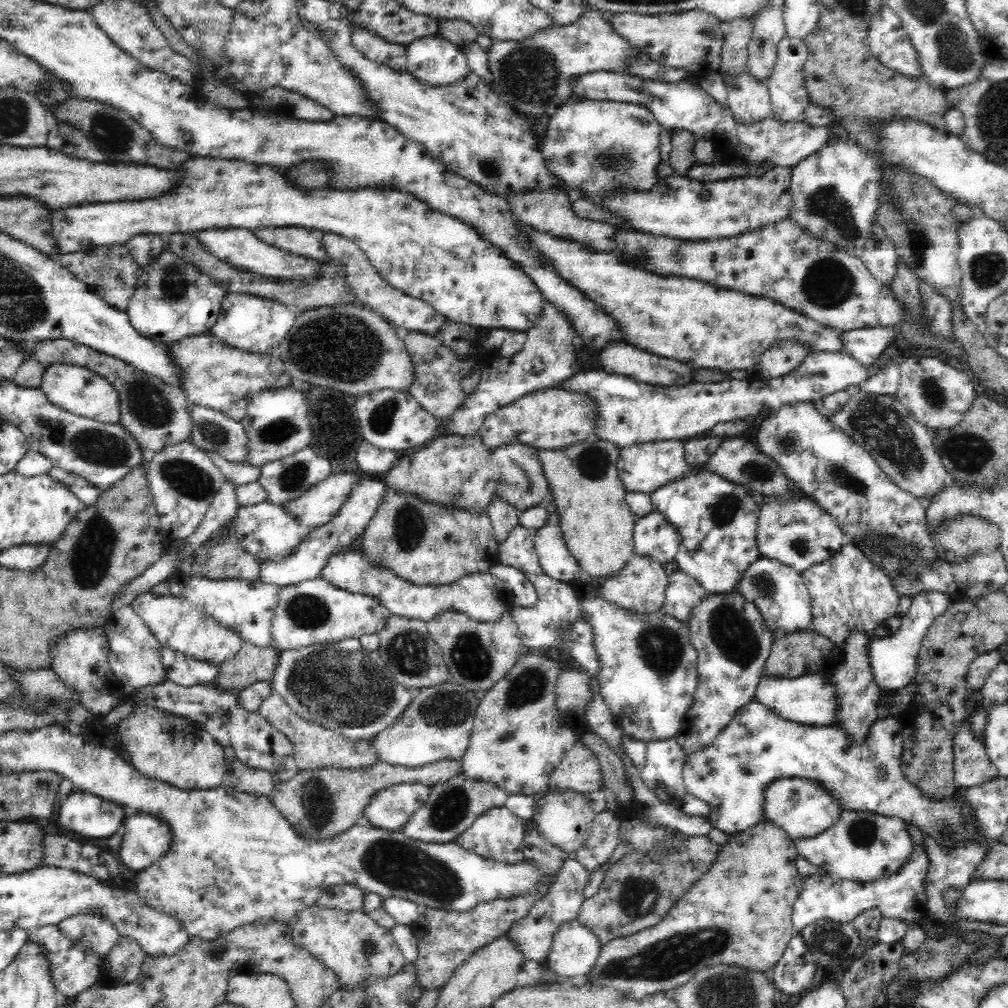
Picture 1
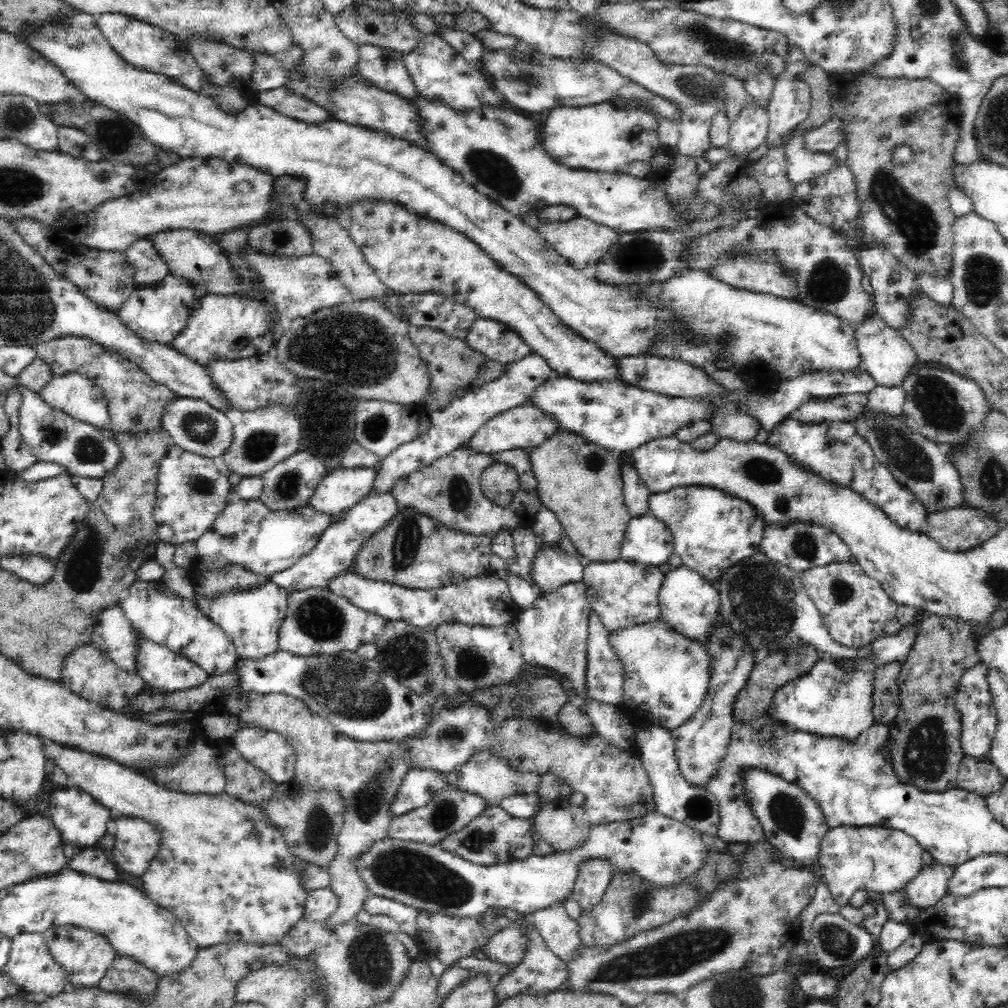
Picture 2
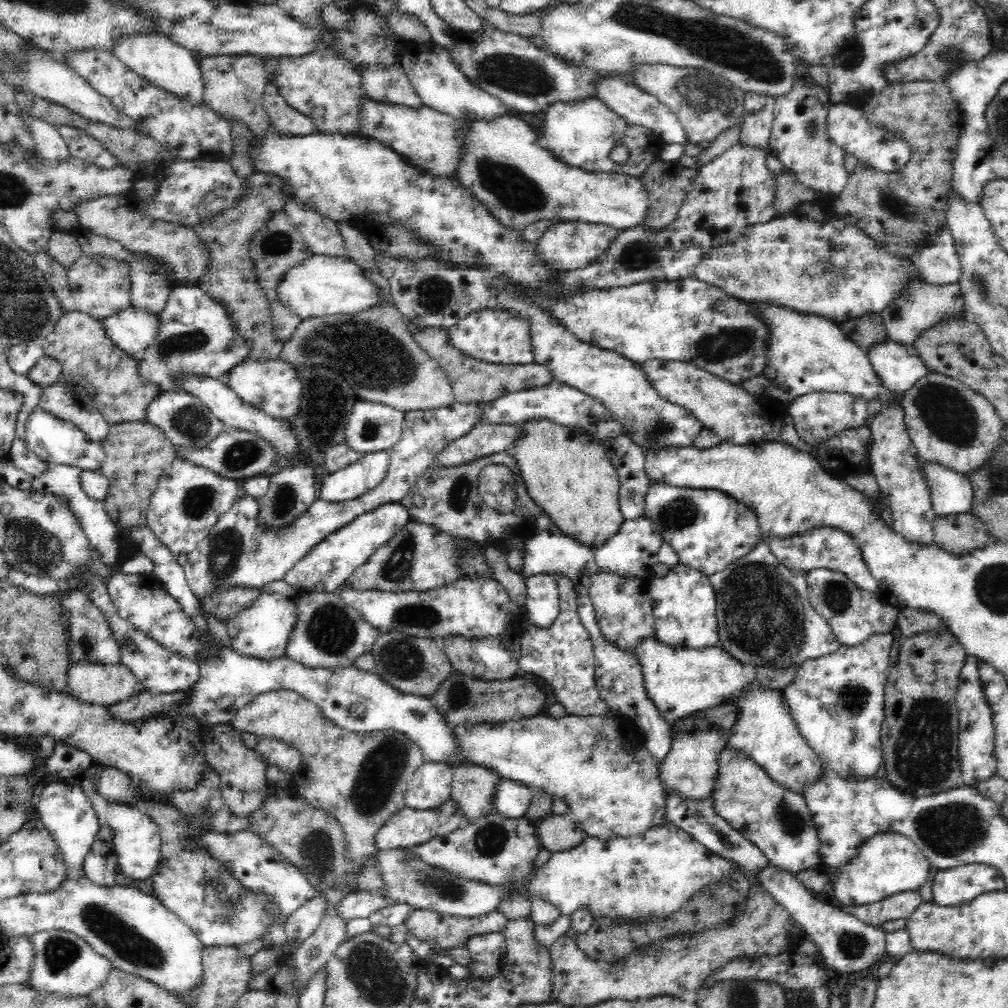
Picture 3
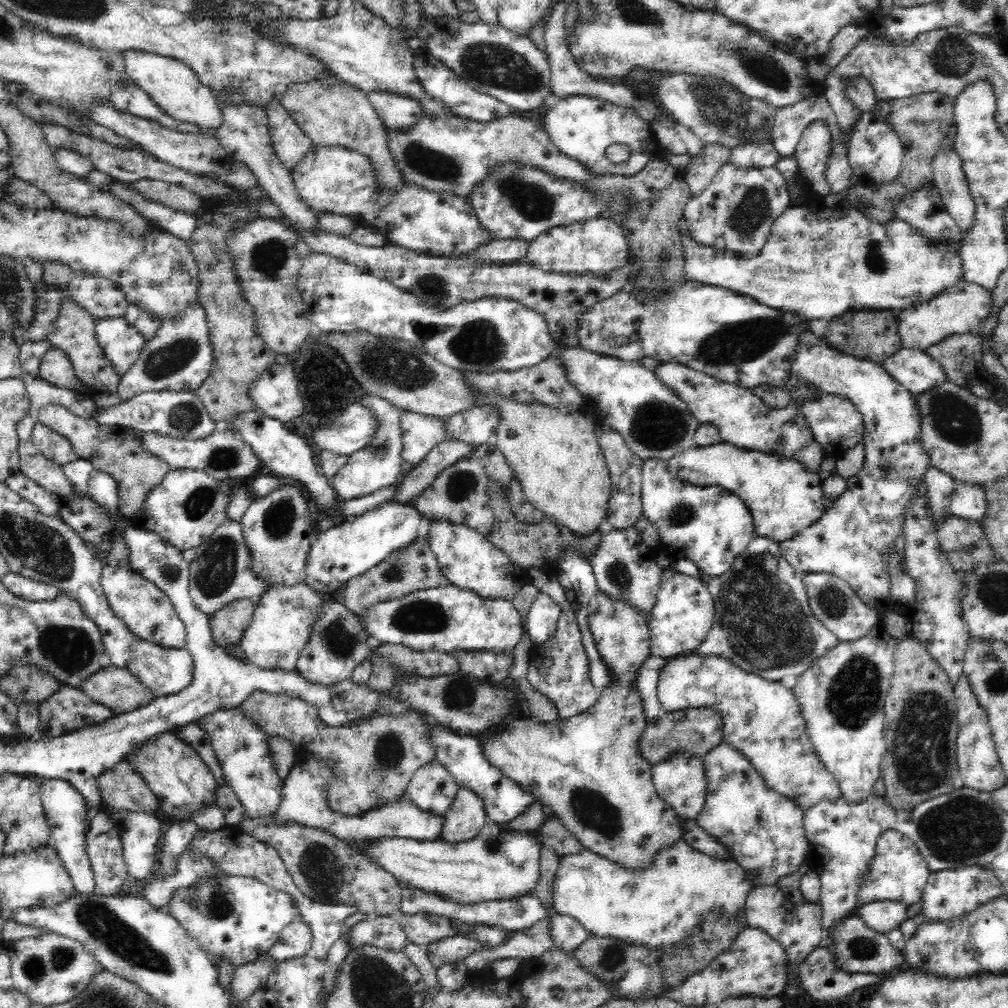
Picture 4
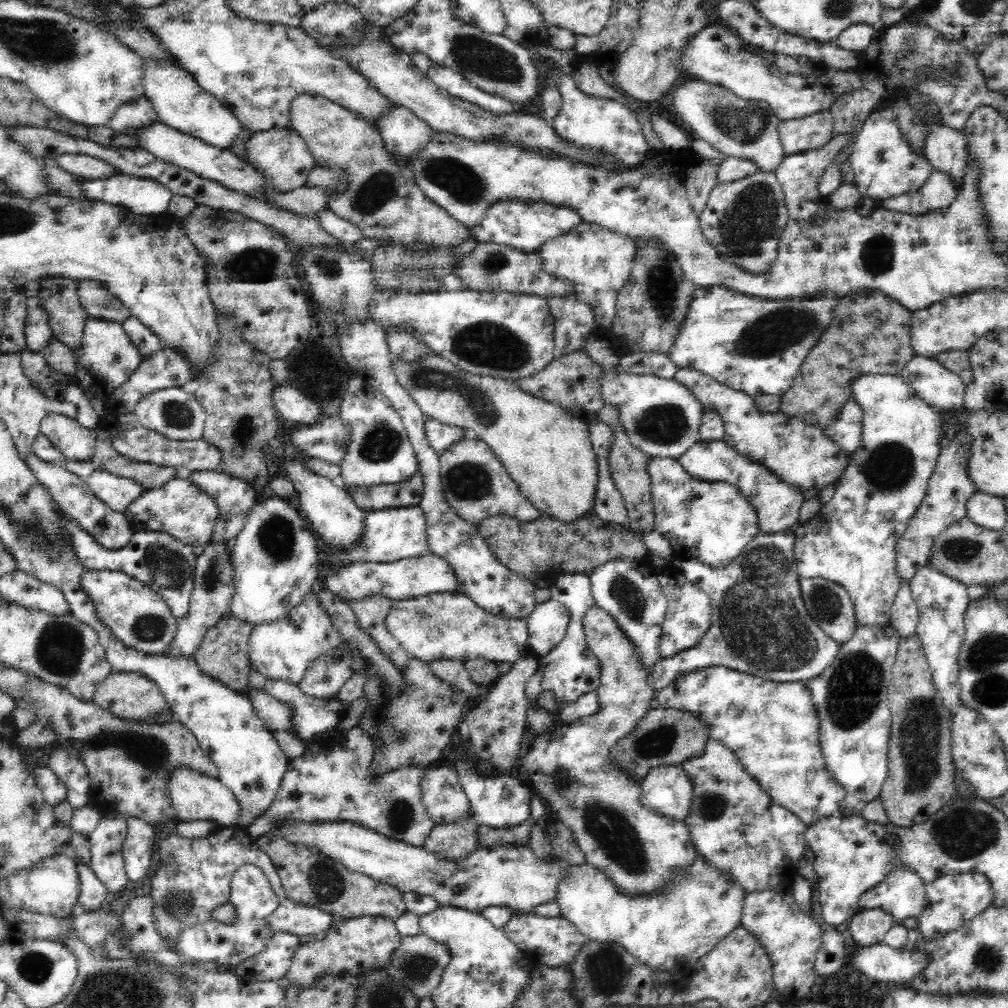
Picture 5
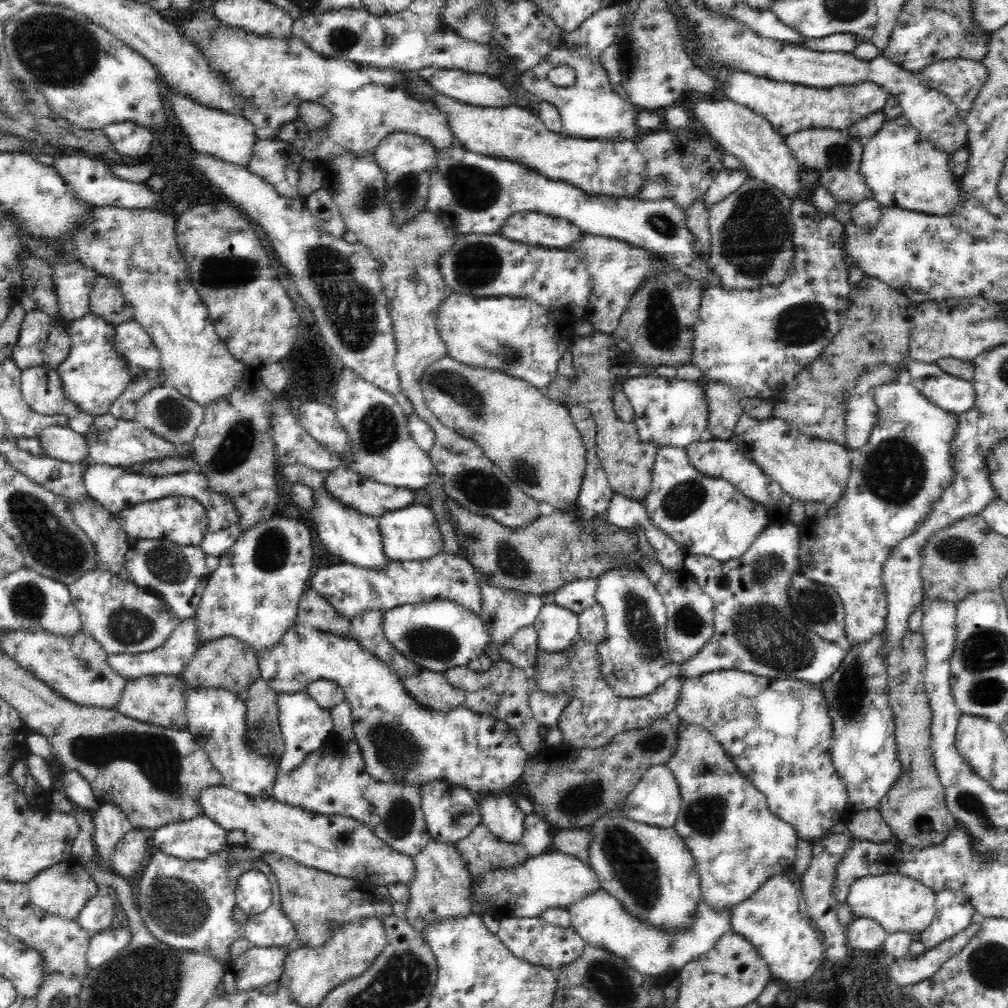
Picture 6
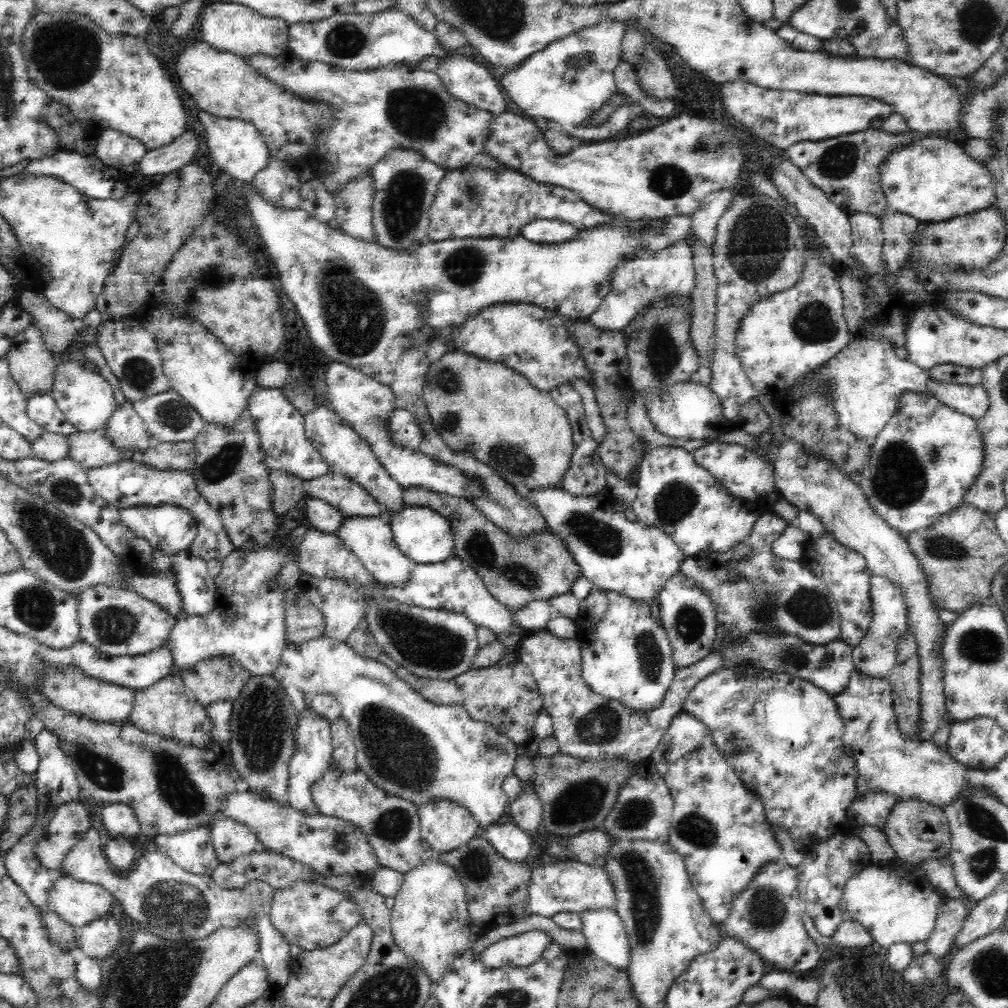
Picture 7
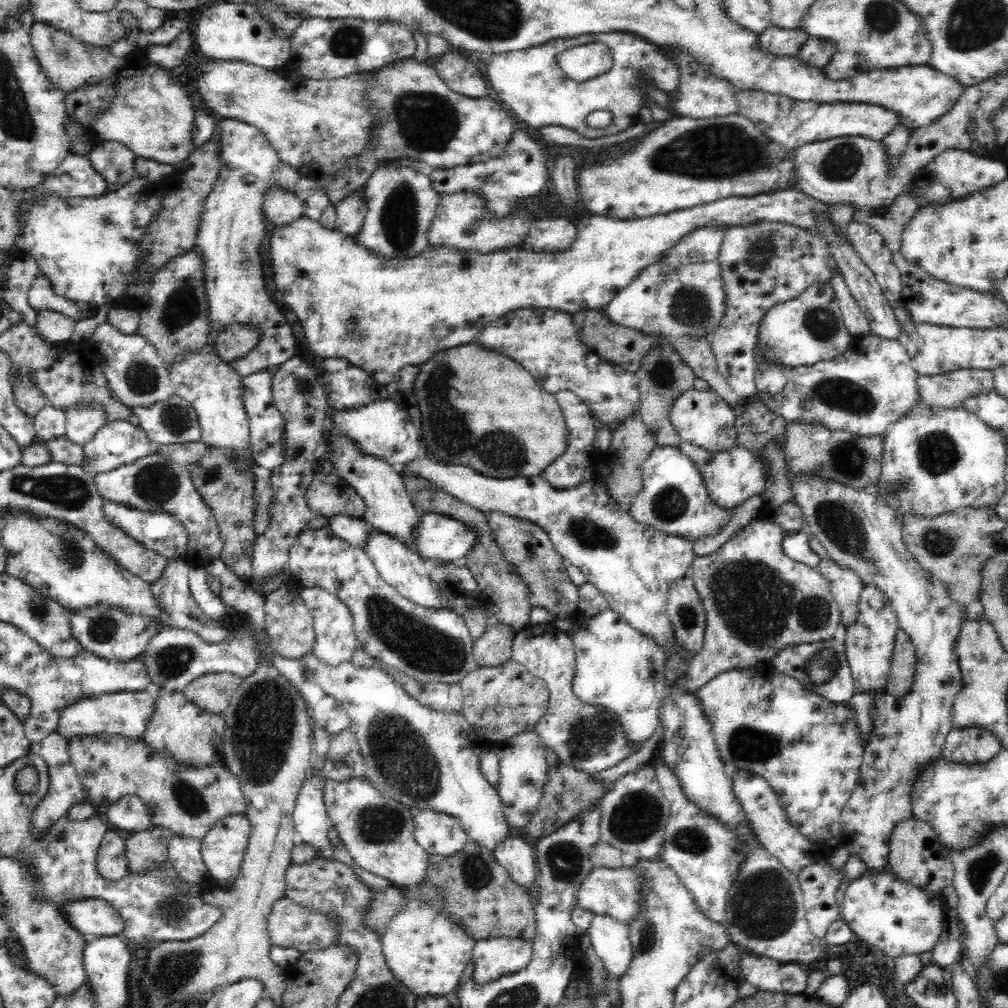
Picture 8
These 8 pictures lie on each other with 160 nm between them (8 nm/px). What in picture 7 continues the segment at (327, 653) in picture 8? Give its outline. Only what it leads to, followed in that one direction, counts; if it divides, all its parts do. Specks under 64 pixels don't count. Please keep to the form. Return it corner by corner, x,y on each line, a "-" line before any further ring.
307,577
303,589
310,603
322,613
325,638
347,644
364,619
364,603
354,587
340,579

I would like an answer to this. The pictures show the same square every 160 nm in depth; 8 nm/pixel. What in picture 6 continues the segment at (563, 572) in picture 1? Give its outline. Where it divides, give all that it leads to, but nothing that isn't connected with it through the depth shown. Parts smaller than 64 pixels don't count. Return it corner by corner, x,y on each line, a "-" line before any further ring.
545,604
533,626
538,634
538,645
546,652
560,652
579,637
579,618
573,612
556,604

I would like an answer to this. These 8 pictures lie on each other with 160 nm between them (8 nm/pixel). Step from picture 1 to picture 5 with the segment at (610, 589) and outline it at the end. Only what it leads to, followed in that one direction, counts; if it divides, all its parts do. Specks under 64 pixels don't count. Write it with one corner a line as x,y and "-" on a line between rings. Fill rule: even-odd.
595,604
582,616
582,626
586,643
601,663
600,684
597,688
599,711
591,717
578,719
572,724
554,726
549,732
539,734
532,742
528,752
522,756
520,770
526,772
528,780
536,794
548,800
550,810
557,814
576,837
580,850
585,854
585,862
602,871
614,887
626,895
659,895
663,893
682,873
685,873
698,858
696,849
690,838
690,831
684,821
668,819
654,813
640,804
639,782
627,776
620,769
612,767
610,748
626,736
634,724
640,721
650,710
650,698
656,695
648,686
648,675
640,667
640,655
634,644
624,635
624,632
608,615
-
568,776
565,787
560,787
557,780
551,777

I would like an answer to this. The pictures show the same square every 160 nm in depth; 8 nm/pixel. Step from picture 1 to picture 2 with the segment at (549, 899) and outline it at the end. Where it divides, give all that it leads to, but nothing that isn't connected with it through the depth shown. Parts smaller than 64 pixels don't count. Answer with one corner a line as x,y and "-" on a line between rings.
518,920
503,928
500,932
492,934
481,951
484,953
484,958
510,966
516,965
522,960
526,944
528,944
528,941
526,941
526,937
520,929

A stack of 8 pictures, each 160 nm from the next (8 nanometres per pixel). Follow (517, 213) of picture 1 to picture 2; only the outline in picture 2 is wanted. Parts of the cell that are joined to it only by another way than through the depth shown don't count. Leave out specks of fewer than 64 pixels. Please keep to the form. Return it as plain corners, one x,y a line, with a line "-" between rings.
528,213
520,218
532,228
535,228
549,245
552,245
556,254
563,256
569,260
572,267
578,270
587,269
588,267
596,267
600,262
600,258
608,252
612,244
616,244
618,233
604,225
596,224
594,221
575,219
566,222
538,223
538,213

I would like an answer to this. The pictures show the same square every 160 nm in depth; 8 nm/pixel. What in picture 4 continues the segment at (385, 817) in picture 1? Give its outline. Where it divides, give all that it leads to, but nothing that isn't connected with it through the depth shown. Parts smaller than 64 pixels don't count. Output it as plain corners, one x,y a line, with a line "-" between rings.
434,759
417,770
405,794
420,810
444,817
454,802
458,789
459,785
450,772

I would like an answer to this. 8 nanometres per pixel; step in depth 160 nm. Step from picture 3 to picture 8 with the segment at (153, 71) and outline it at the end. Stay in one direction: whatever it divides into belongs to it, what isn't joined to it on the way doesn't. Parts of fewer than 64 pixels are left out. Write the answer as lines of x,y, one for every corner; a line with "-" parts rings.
228,118
222,121
220,130
217,140
222,166
212,190
206,194
193,250
202,255
202,280
207,299
208,340
204,347
216,351
215,338
228,325
252,325
260,331
261,339
250,352
226,362
244,378
286,362
294,357
296,350
292,327
264,287
260,257
260,246
268,234
264,223
264,195
270,189
284,189
296,195
302,201
305,216
313,221
318,221
322,211
332,202
318,187
296,188
303,176
280,161
268,139
255,126

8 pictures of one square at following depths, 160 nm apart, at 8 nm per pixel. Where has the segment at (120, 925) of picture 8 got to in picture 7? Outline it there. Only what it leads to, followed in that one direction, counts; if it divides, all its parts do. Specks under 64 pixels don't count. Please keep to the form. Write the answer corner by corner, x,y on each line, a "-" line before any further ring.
61,874
55,877
48,900
49,907
76,929
86,926
93,920
110,917
112,904
114,903
113,896
104,890
104,887
78,882
76,879
72,879
72,877
66,877
66,875

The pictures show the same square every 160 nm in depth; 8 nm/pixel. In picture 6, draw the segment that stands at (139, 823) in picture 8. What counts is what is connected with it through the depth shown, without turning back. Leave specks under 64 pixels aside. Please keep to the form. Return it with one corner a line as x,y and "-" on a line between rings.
112,803
99,805
92,810
92,813
95,826
93,841
97,856
100,856
101,864
109,868
109,872
113,872
110,854
118,841
133,829
132,823
128,820
125,812

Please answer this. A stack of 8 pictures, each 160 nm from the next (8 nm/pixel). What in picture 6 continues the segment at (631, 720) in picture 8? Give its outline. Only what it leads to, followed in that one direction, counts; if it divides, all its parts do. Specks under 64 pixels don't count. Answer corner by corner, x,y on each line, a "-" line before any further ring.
610,570
597,579
595,597
604,611
606,629
603,643
596,645
596,653
600,659
600,673
606,684
614,693
624,698
644,698
652,694
675,674
675,668
670,660
669,646
665,633
667,620
662,597
650,580
641,572
626,570

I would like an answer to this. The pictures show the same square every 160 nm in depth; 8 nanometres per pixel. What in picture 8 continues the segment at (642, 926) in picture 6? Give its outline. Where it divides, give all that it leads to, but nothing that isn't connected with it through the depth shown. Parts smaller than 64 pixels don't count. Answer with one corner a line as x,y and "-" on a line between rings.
594,915
587,933
608,974
622,977
633,959
629,925
608,915

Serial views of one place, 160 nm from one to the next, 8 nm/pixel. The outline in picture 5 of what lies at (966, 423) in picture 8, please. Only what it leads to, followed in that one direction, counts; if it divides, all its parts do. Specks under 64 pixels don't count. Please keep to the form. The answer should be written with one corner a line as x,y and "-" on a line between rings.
869,374
860,375
851,384
853,395
852,399
856,401
863,410
863,433
860,446
850,453
850,462
844,471
844,474
837,480
835,485
834,497
820,511
805,524
794,525
796,531
796,543
794,543
794,554
797,563
797,574
802,578
821,578
834,582
848,593
854,607
854,617
856,617
857,628
862,626
886,626
891,622
891,608
895,601
896,593
901,587
898,577
896,577
896,543
906,532
908,522
912,520
914,514
918,512
920,504
926,496
929,480
934,474
935,466
941,451
941,438
943,437
943,416
942,411
930,406
925,400
917,396
916,391
900,375
891,374

